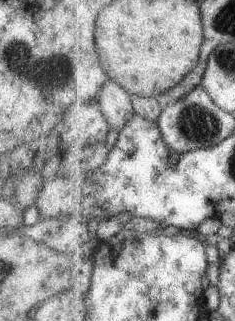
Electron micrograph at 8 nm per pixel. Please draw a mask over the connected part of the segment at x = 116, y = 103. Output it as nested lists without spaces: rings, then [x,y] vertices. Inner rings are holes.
[[[113,79],[104,85],[100,93],[99,105],[109,118],[112,129],[117,129],[119,133],[123,132],[138,114],[134,95]]]

